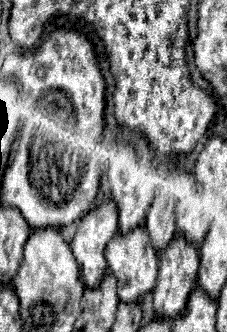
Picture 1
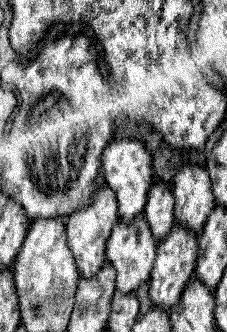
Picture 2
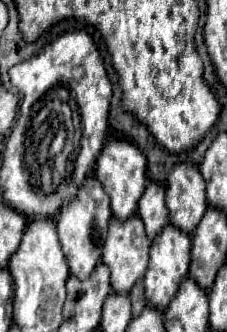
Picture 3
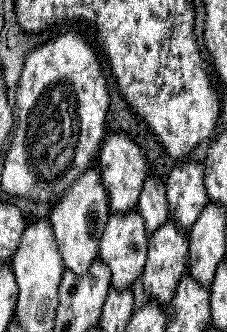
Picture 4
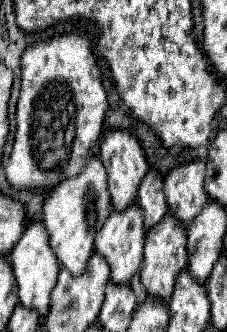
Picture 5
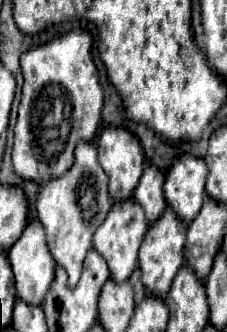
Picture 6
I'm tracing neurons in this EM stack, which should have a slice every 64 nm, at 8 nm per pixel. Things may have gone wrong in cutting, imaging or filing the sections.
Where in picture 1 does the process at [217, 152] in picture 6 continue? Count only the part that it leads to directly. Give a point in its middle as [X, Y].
[216, 170]

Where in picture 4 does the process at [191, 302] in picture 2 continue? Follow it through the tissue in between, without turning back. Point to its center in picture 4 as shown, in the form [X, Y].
[189, 313]

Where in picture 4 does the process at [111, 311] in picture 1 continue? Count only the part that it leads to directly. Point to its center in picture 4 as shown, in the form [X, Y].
[80, 299]

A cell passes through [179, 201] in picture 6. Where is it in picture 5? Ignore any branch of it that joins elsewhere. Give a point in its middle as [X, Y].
[185, 196]

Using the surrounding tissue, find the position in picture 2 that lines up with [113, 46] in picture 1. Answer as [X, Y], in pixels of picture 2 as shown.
[114, 53]

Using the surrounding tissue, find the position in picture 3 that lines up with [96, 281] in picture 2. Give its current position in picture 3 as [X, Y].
[90, 285]

